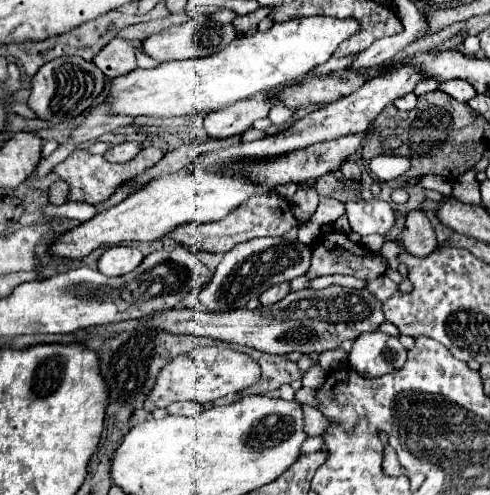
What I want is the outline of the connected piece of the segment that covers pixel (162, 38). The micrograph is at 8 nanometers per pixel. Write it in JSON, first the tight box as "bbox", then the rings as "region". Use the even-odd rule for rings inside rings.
{"bbox":[142,18,236,62],"region":[[[190,18],[184,24],[170,26],[158,34],[148,36],[142,42],[144,54],[158,60],[158,62],[168,62],[168,60],[188,60],[188,58],[200,58],[200,56],[210,56],[226,48],[232,40],[236,38],[234,26],[232,24],[220,24],[220,22],[198,22]]]}

